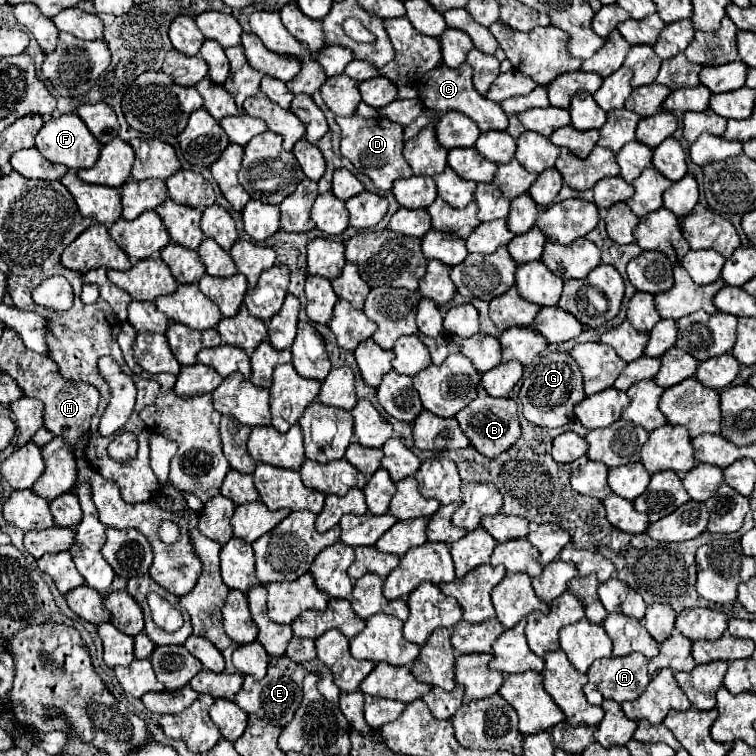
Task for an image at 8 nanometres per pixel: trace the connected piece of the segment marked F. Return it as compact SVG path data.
M68 113L68 115L60 115L54 119L48 119L44 123L44 129L38 133L36 137L36 149L52 163L62 163L72 171L84 169L84 167L92 167L98 161L100 155L100 143L94 141L94 135L86 129L84 121L80 121L80 117L76 113Z

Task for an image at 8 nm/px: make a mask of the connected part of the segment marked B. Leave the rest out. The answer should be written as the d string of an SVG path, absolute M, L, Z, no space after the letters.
M478 389L478 397L466 405L462 411L456 415L462 431L470 439L470 445L486 455L486 457L496 457L502 451L510 449L518 439L520 439L520 423L518 423L518 411L516 411L516 401L514 399L496 399L490 397L484 389Z

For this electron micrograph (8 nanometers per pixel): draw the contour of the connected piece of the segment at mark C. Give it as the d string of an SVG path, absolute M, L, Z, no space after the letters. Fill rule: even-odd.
M466 63L456 69L450 69L446 65L438 65L430 69L428 73L422 75L418 89L420 89L420 101L424 103L424 107L436 109L436 111L460 111L468 115L480 127L480 131L492 131L492 129L500 131L508 127L508 115L502 111L502 107L494 101L488 101L474 89L472 71L470 71L470 65Z

